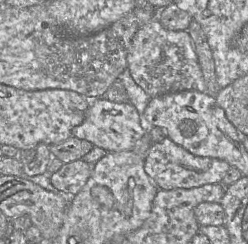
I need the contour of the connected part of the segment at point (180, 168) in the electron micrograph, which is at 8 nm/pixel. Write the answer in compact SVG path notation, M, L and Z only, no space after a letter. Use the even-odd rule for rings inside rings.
M167 137L151 145L144 161L146 174L159 190L191 189L221 183L230 167L227 162L217 158L195 156Z

